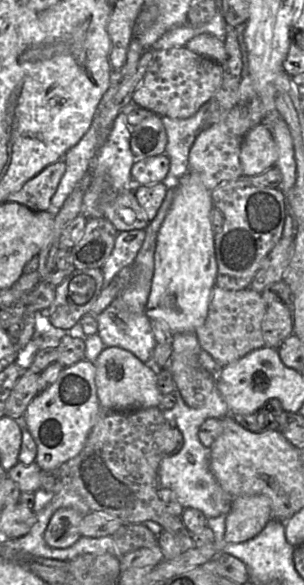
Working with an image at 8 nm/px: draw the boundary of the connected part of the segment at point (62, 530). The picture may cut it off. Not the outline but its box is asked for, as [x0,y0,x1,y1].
[44,508,83,549]

